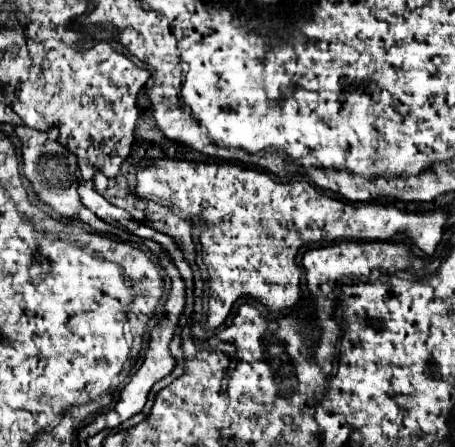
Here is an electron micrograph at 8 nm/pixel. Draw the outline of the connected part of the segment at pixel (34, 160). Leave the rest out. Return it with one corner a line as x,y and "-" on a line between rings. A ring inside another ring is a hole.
20,125
20,127
16,127
16,137
22,143
20,151
22,151
22,163
24,163
24,177
30,181
34,193
38,195
38,199
42,203
50,205
60,217
78,219
82,223
88,223
96,233
106,233
106,235
124,239
124,229
118,229
118,227
112,227
112,225
100,221
92,211
88,211
84,205
80,205
78,191
76,191
78,189
76,157
72,157
72,153
56,141
56,137
58,137
56,129
36,131
36,129

